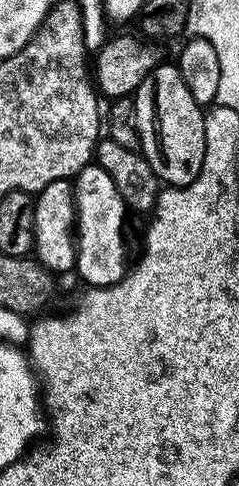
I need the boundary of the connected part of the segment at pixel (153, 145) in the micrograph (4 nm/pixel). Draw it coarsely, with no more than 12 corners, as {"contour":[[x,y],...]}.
{"contour":[[177,64],[135,93],[140,153],[166,187],[203,172],[206,111]]}

